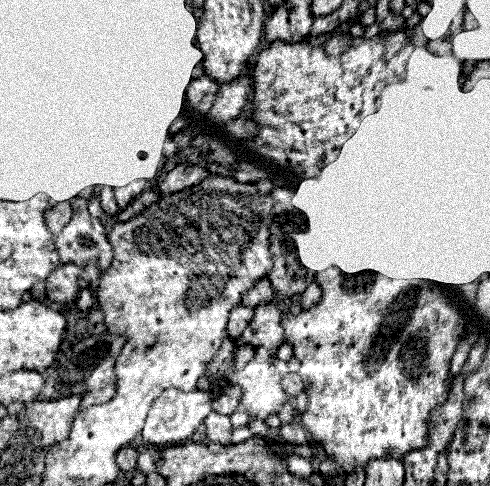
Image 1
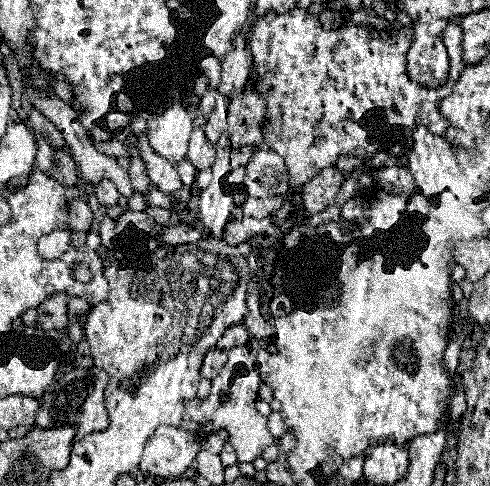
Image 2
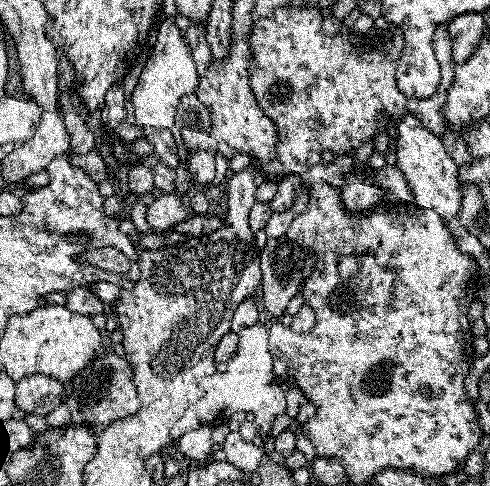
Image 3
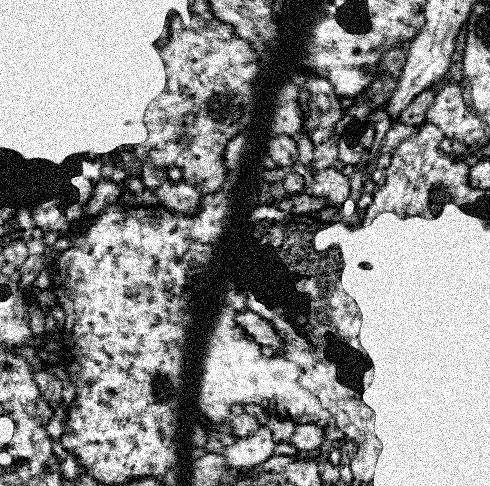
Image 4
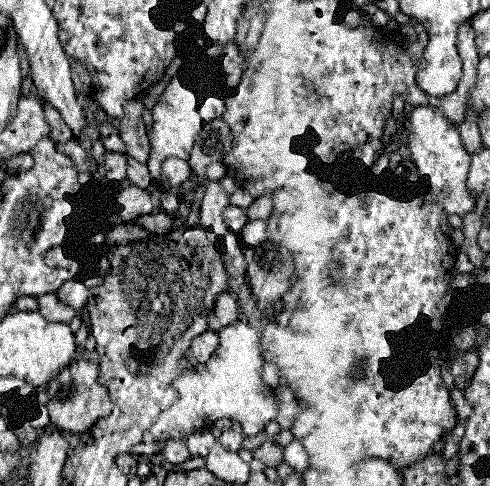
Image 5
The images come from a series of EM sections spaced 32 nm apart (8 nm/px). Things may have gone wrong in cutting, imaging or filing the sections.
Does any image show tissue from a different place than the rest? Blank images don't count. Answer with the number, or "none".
none

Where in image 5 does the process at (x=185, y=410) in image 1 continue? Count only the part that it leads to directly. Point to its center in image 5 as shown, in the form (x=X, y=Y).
(x=176, y=452)

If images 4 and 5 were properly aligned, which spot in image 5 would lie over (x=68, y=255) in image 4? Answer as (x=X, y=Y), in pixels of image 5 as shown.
(x=440, y=239)

